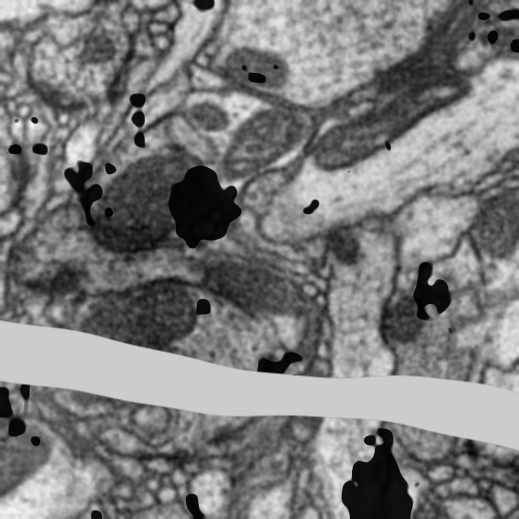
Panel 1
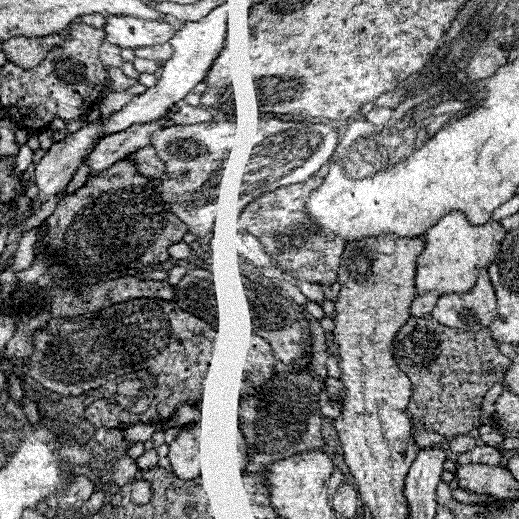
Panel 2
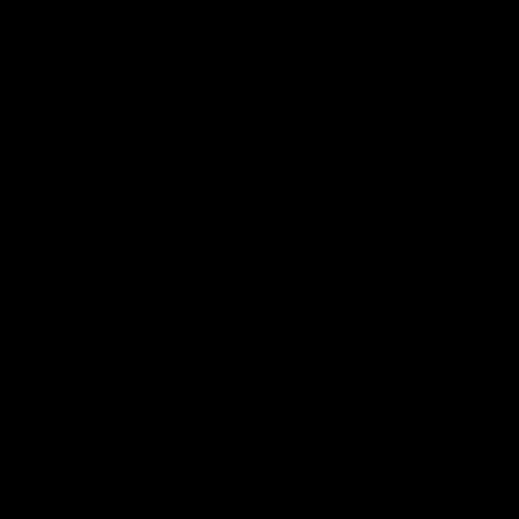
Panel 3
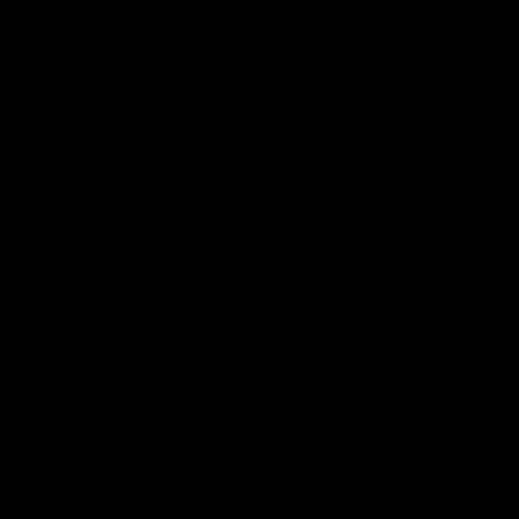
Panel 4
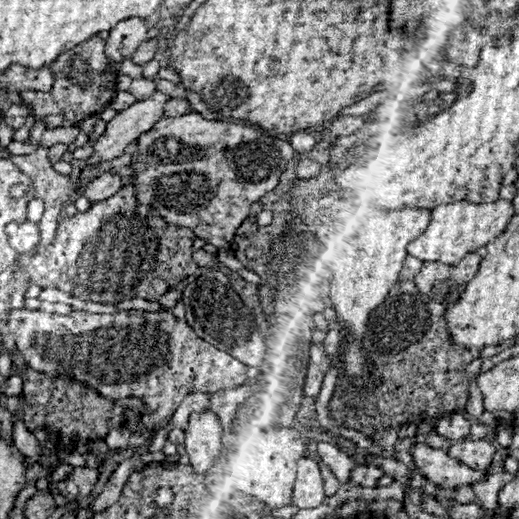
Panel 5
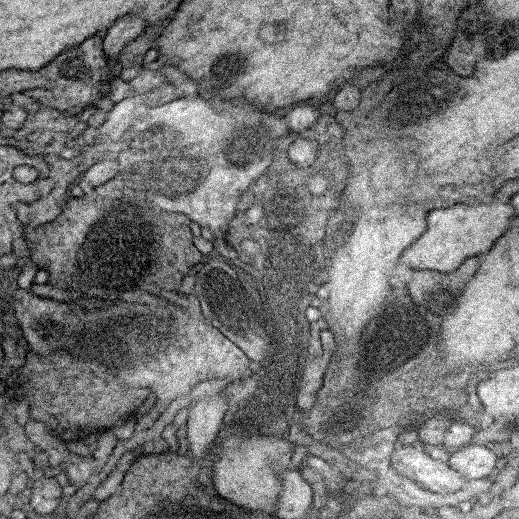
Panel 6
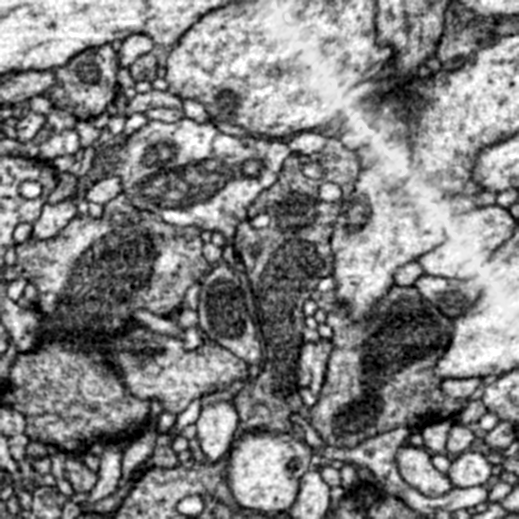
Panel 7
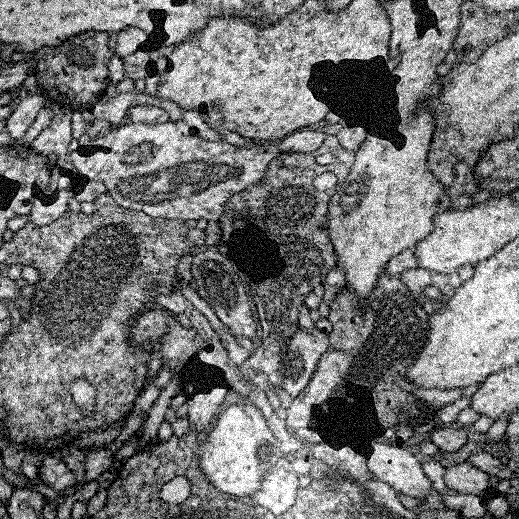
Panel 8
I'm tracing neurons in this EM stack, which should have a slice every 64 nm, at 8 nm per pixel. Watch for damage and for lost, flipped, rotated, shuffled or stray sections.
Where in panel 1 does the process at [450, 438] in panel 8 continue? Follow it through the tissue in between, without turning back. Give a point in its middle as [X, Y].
[441, 473]

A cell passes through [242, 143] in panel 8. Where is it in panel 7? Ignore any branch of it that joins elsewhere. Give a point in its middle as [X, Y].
[227, 129]

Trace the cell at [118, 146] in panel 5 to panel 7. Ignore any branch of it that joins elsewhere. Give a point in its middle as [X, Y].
[137, 120]

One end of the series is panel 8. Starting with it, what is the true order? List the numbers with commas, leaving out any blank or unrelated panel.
8, 7, 6, 5, 2, 1

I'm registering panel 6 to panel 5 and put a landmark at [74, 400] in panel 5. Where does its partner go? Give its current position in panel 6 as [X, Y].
[82, 390]

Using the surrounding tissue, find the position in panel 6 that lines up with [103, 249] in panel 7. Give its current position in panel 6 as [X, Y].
[103, 234]

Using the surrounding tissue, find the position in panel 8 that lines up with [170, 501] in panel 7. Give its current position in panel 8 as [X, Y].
[153, 490]

